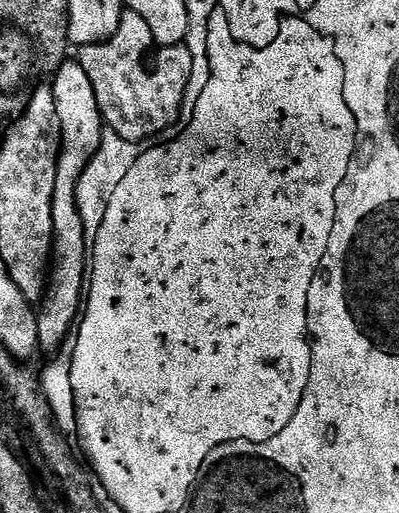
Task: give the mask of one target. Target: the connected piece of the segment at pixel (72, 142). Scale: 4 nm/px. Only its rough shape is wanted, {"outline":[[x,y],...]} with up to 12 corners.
{"outline":[[78,60],[55,71],[63,147],[47,286],[86,281],[77,188],[105,123]]}

